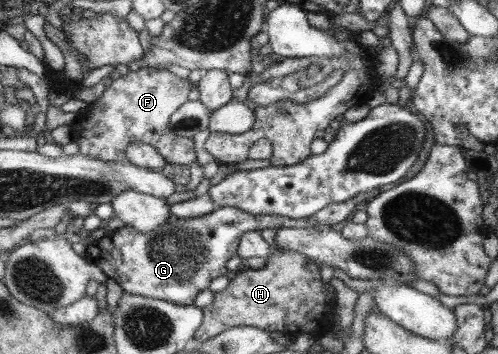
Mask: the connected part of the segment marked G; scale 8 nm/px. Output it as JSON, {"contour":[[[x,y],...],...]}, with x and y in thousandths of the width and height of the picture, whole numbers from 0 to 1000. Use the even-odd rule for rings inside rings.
{"contour":[[[739,542],[725,545],[687,576],[661,576],[620,613],[592,619],[548,602],[538,602],[536,607],[496,602],[472,585],[442,585],[416,607],[380,619],[343,607],[333,633],[311,644],[307,655],[287,658],[263,638],[247,638],[231,653],[217,653],[189,692],[173,698],[173,723],[219,788],[227,788],[231,799],[237,799],[249,828],[309,839],[355,862],[388,862],[396,831],[420,811],[428,782],[454,777],[456,754],[452,754],[452,743],[472,720],[476,692],[482,684],[480,669],[486,669],[488,658],[506,653],[548,655],[564,644],[624,644],[635,633],[669,636],[685,630],[685,624],[697,619],[701,602],[715,599],[729,582],[729,573],[733,579],[737,556],[741,556]]]}

